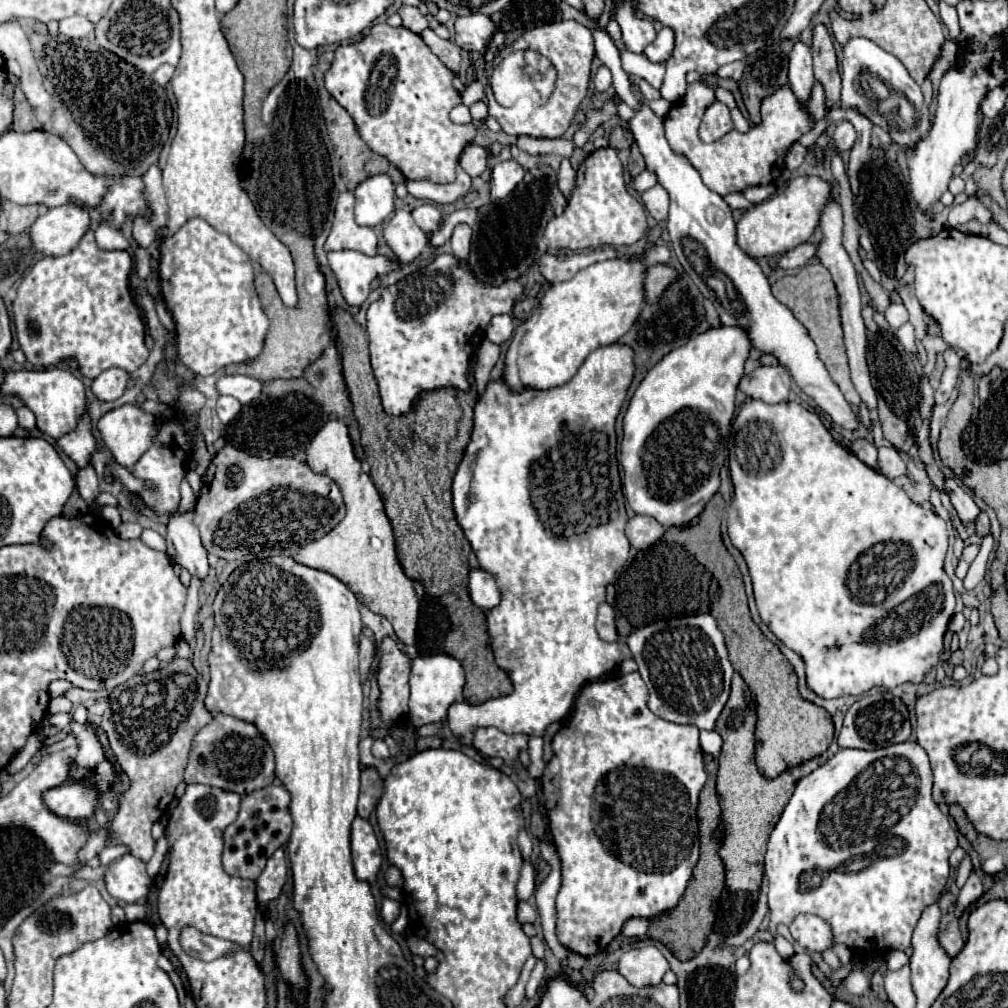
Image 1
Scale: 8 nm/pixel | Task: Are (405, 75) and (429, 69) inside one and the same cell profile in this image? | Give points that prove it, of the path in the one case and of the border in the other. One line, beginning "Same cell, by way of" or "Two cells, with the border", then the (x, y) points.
Same cell, by way of (417, 74)

